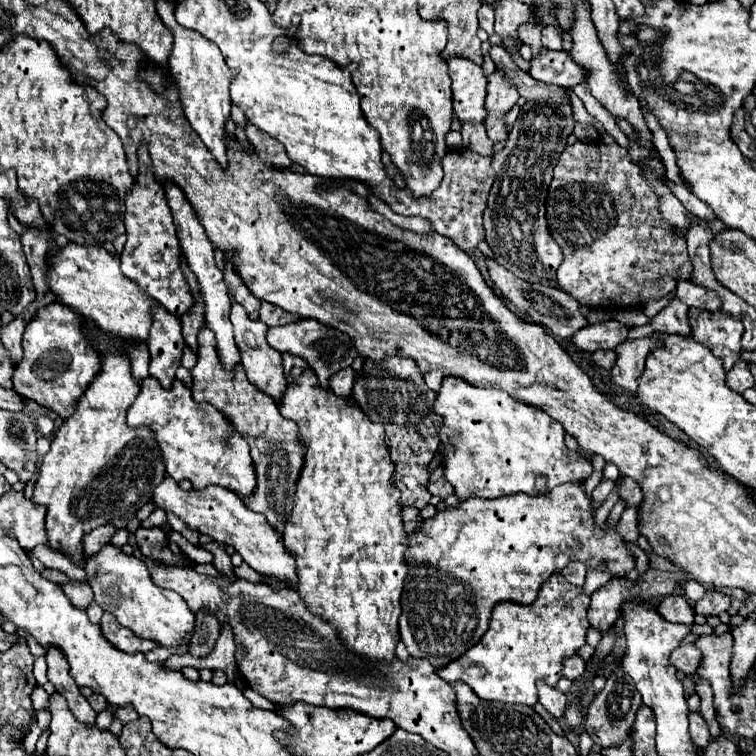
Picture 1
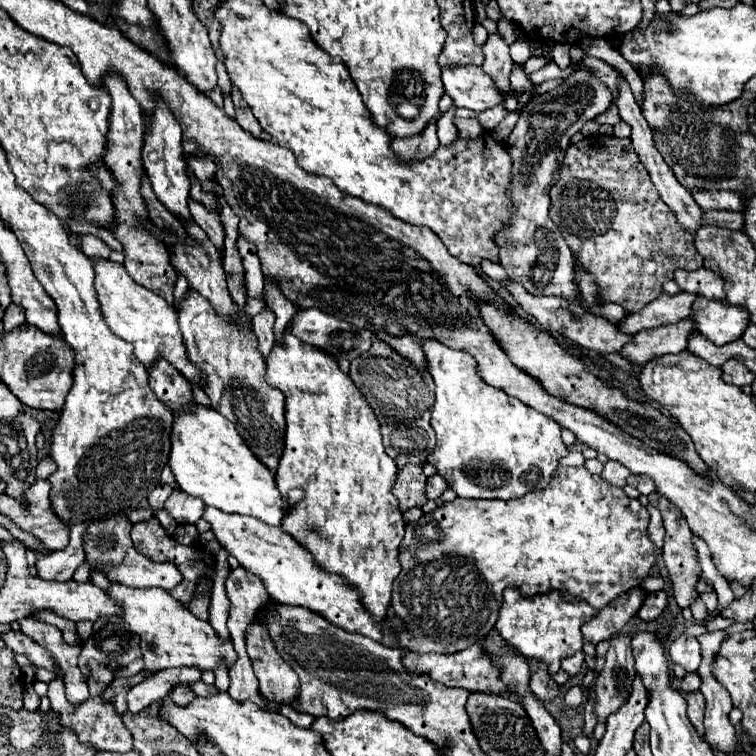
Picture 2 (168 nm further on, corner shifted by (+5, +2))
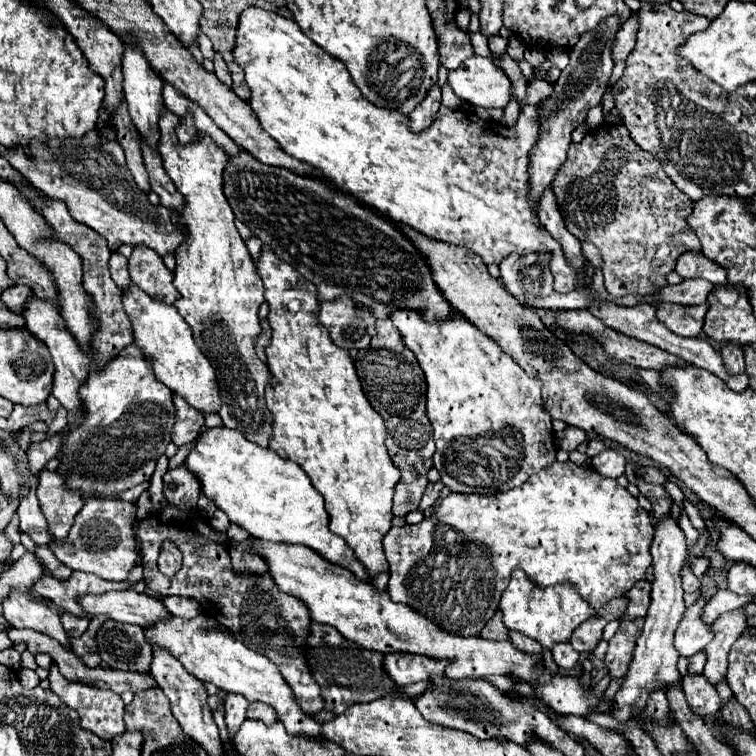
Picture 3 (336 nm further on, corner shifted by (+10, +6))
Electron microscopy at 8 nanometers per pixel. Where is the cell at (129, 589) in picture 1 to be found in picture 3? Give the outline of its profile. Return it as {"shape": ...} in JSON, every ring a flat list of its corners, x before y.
{"shape":[[197,616,193,620,171,618,161,620,159,624,147,626,145,636,149,644,163,646,177,656,177,660,185,666,185,670,201,682,211,682,219,690,229,694,241,694,249,702,263,702,269,704,277,712,277,720,287,728,289,734,299,734,305,738,321,738,321,724,311,714,305,714,299,704,295,702,293,690,283,680,279,668,265,658,261,652,253,652,245,644,241,644,225,626,217,624,211,616]]}

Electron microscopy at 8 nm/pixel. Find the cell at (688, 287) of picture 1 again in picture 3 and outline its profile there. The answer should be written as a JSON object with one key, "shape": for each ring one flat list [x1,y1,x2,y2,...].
{"shape":[[685,252,677,260,675,272,681,278,705,278,715,286,727,284,727,272,717,262,701,256,701,252]]}

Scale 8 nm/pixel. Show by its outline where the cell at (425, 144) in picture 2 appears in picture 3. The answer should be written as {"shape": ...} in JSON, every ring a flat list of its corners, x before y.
{"shape":[[433,84,433,88,429,88,429,96,425,96,425,100,421,100,421,104,417,104,417,108,409,114,409,128,413,132,429,128,439,106,441,106,441,88]]}

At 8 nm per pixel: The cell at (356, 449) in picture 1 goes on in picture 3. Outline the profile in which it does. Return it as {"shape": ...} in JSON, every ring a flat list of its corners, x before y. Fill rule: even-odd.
{"shape":[[265,246,261,248,261,256,255,258,255,268,265,284,265,302,269,304,267,320,273,332,271,344,265,348,267,366,271,372,271,384,269,388,265,388,265,402,269,404,273,420,269,448,275,452,285,452,289,460,301,464,301,468,311,478,311,484,325,498,325,508,331,518,329,528,345,538,347,546,375,578,379,572,389,568,383,554,383,536,391,530,391,502,395,494,395,484,401,480,401,474,389,458,385,446,383,418,371,408,369,400,365,398,349,352,337,348,333,340,329,340,329,332,321,328,321,322,317,320,319,300,313,284,305,284,305,280,301,280,301,274,295,272,291,264,277,260,271,248],[293,298,301,302,301,310,297,314,291,314,287,310,287,302]]}

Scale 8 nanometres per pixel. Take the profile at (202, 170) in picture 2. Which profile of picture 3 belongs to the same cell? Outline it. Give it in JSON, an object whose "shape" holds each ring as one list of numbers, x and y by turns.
{"shape":[[169,108,161,110,159,154,163,158,163,168,167,176,173,180,175,188,185,196,185,208,173,210,173,222,177,222,177,226,181,226,183,232,187,234,185,242,175,252,177,266,173,270,173,284,181,292,181,298,173,306,181,312,183,320,191,326,197,346,219,372,219,388,221,388,221,402,223,402,219,416,223,424,227,428,239,430,247,440,267,448,271,438,271,414,265,406,265,386,269,384,271,374,267,366,255,354,255,338,261,332,257,310,263,304,263,284,253,266,253,258,233,224,235,216,223,194,223,170,225,170,225,164,229,162,229,156,203,130,197,132,197,138,193,142,179,144,175,134,179,124,181,124,181,118,177,114,169,112]]}

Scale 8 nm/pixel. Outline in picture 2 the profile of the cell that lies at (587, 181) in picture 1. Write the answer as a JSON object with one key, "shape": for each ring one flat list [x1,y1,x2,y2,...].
{"shape":[[596,134,578,144,570,144,560,168,560,178,550,188,550,200,552,222,558,224,562,238,576,258,576,266,594,276,602,304,616,302,628,314,640,312,650,300,662,294,662,284,672,280,674,270,702,268,702,256,698,256,698,250,694,248,694,238,680,228,674,212,662,204,658,190,650,182,650,176,628,138]]}

